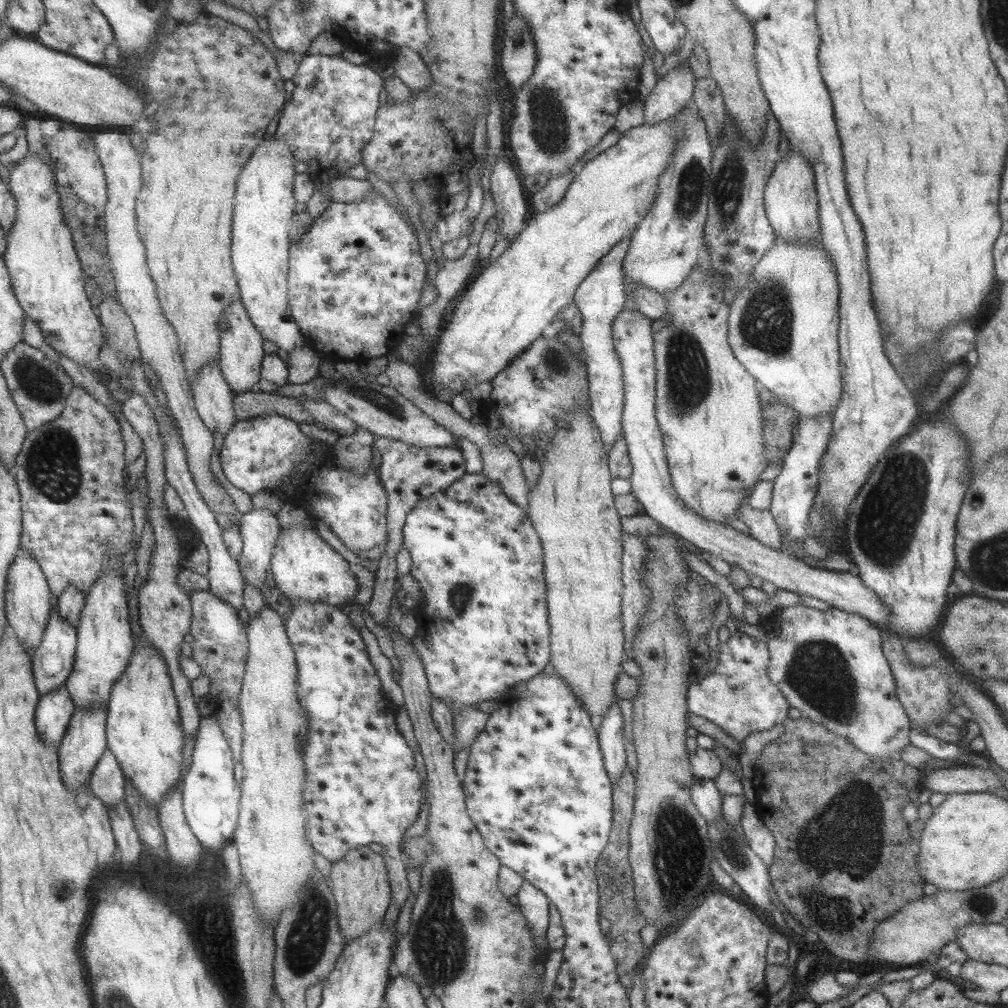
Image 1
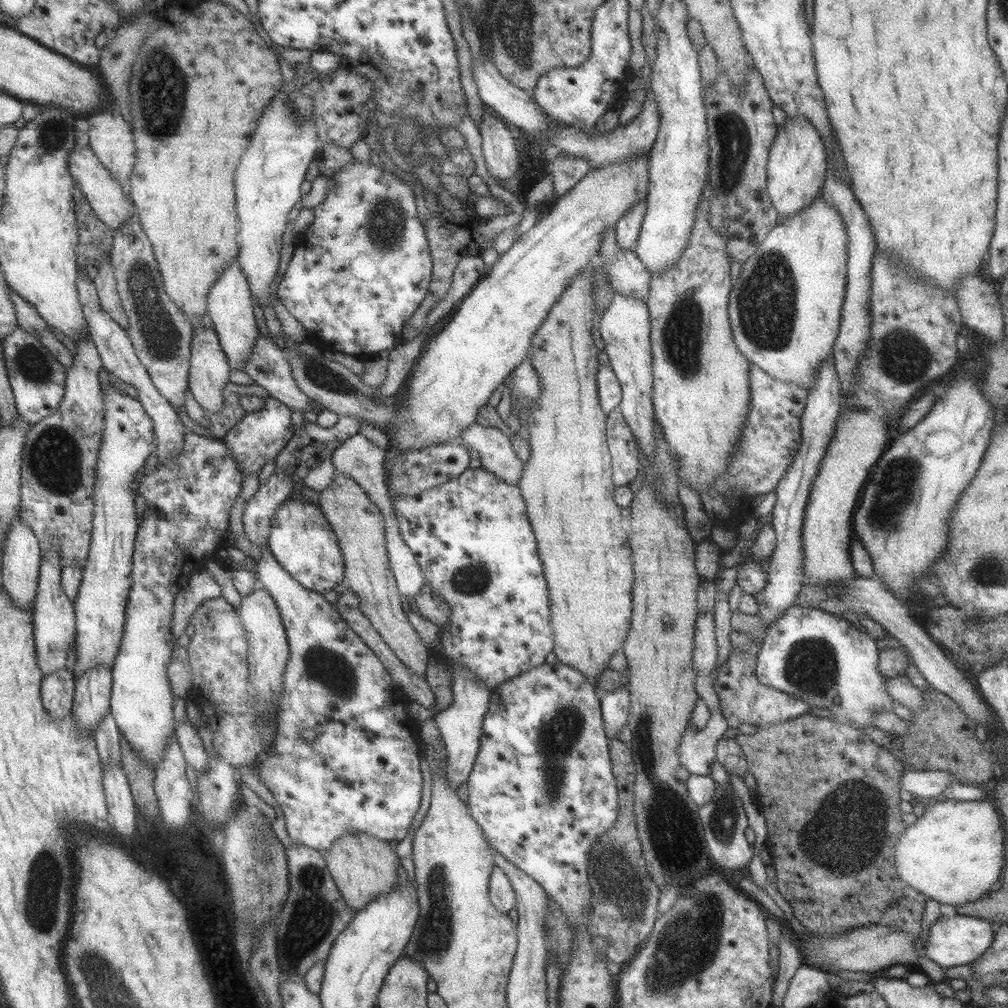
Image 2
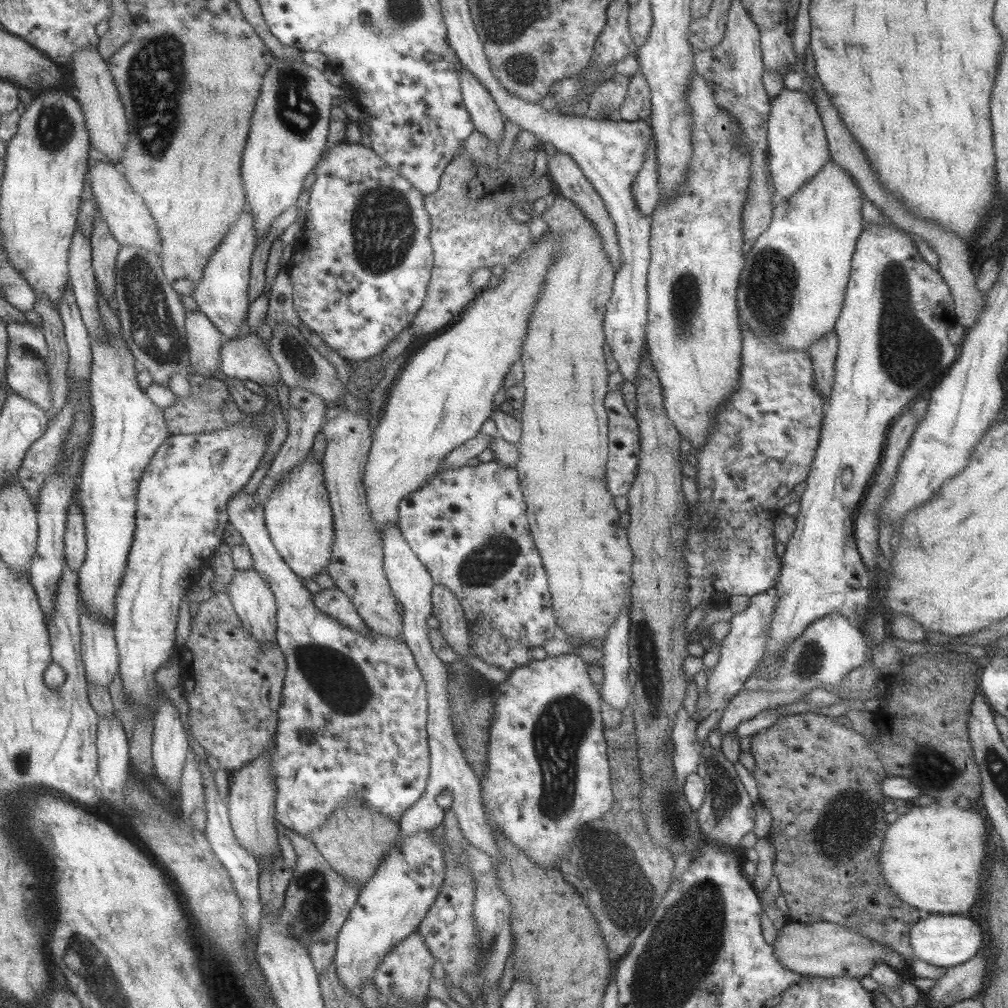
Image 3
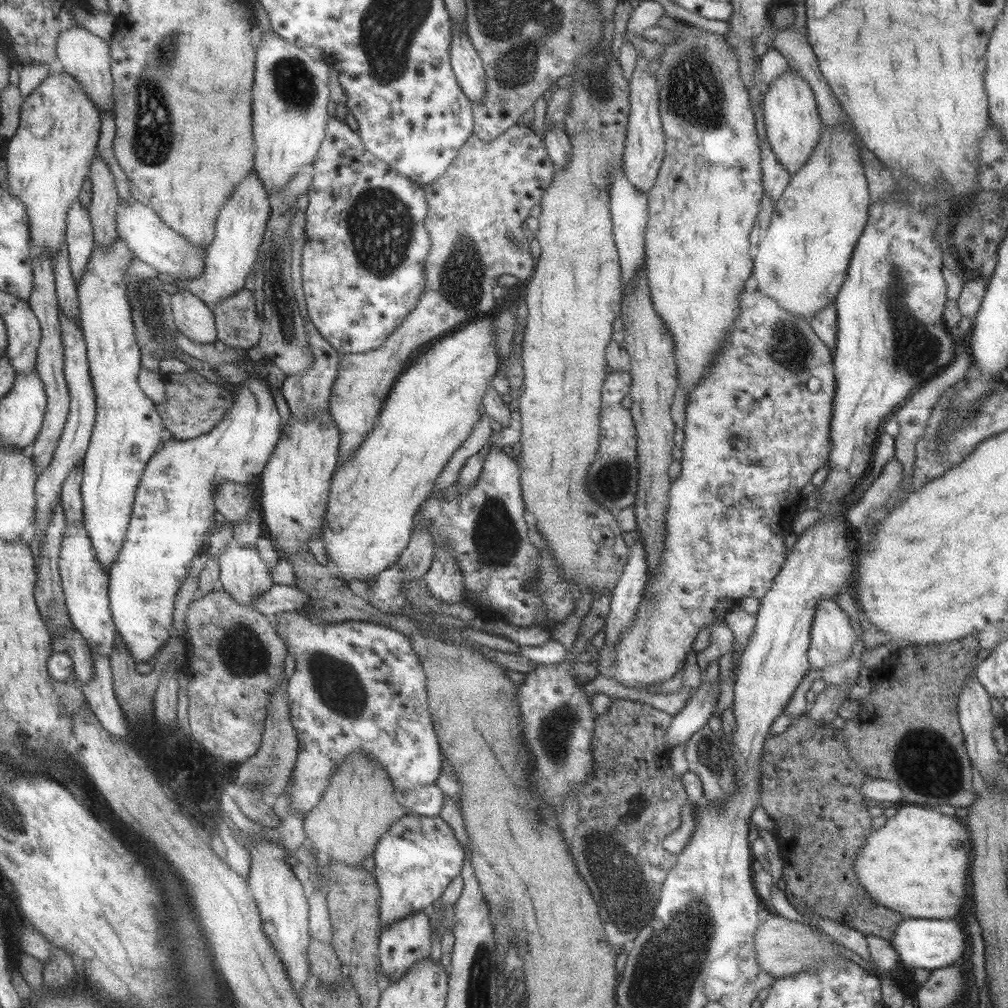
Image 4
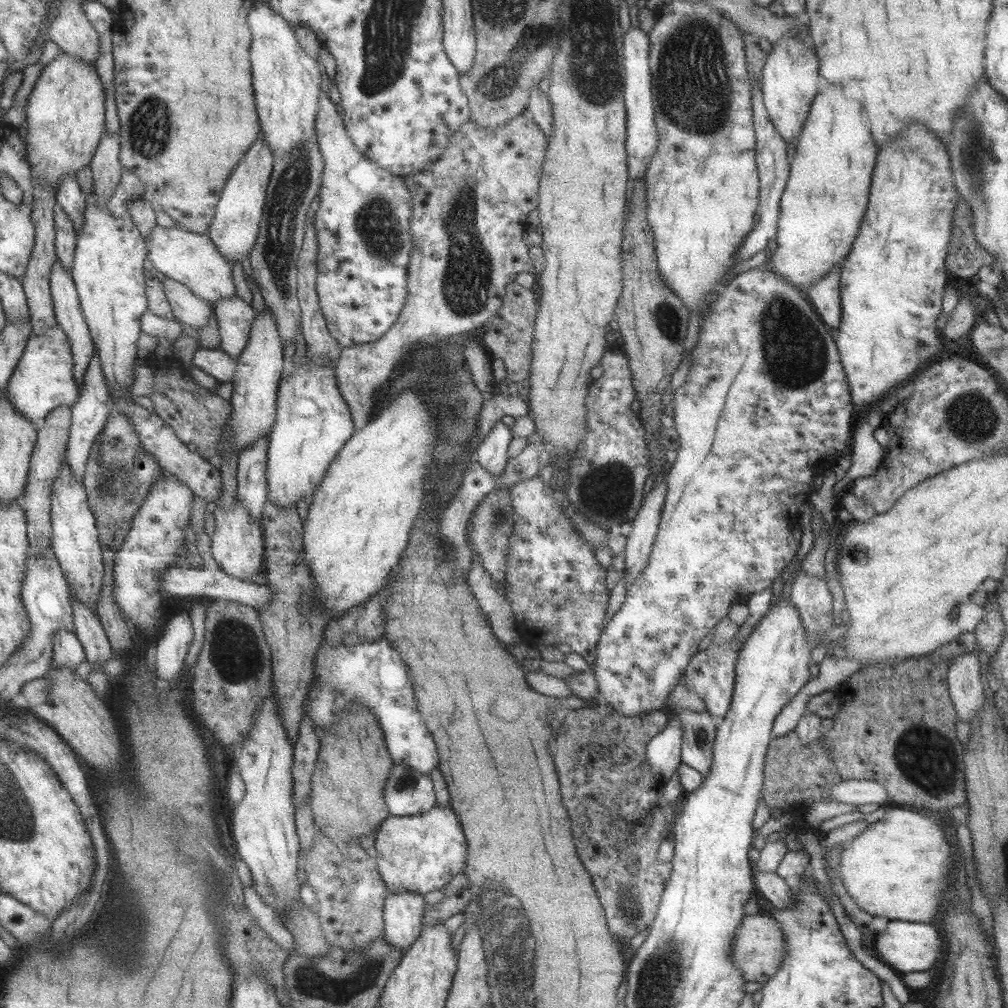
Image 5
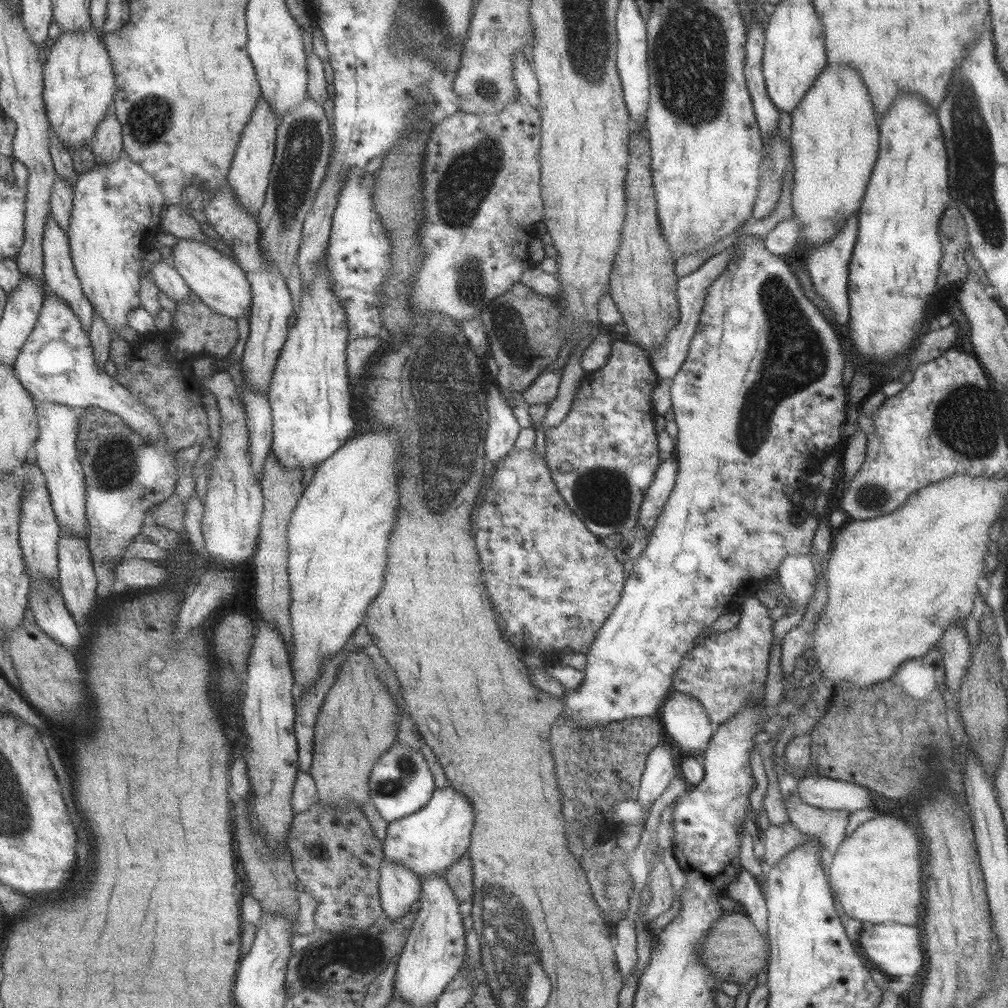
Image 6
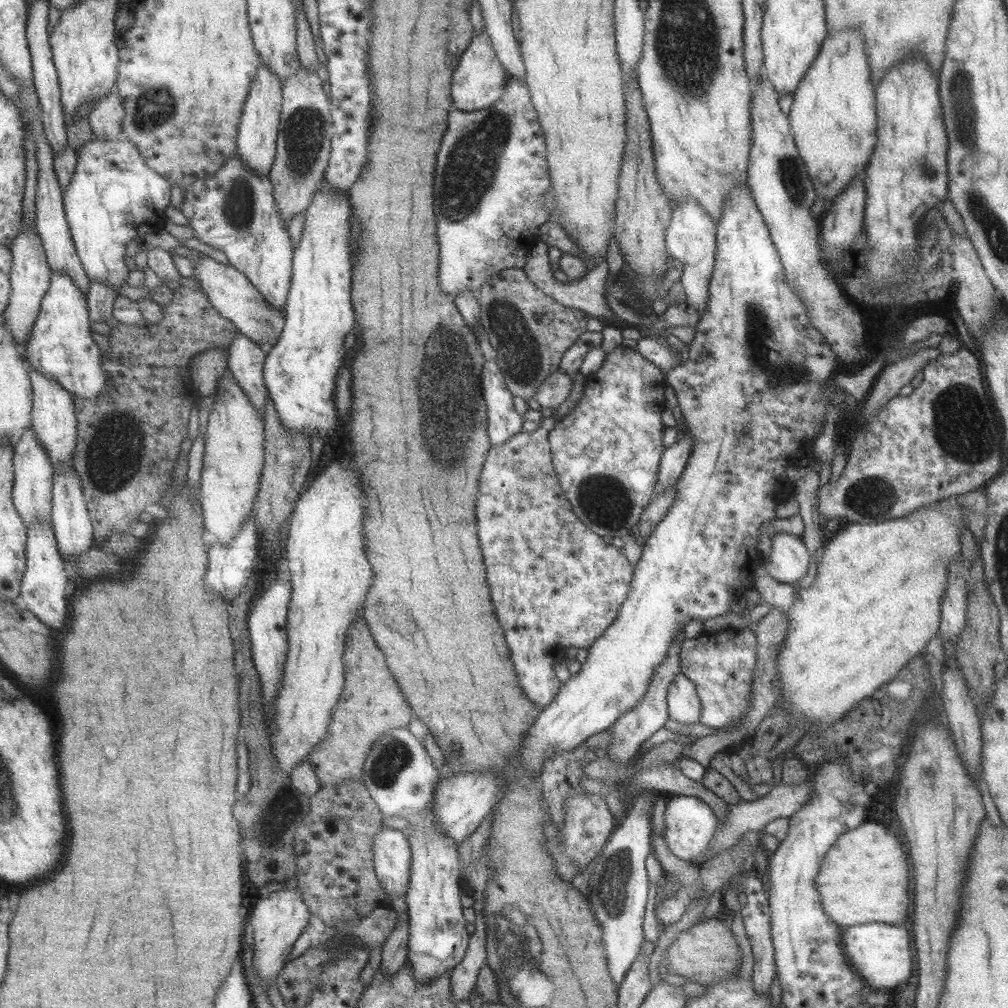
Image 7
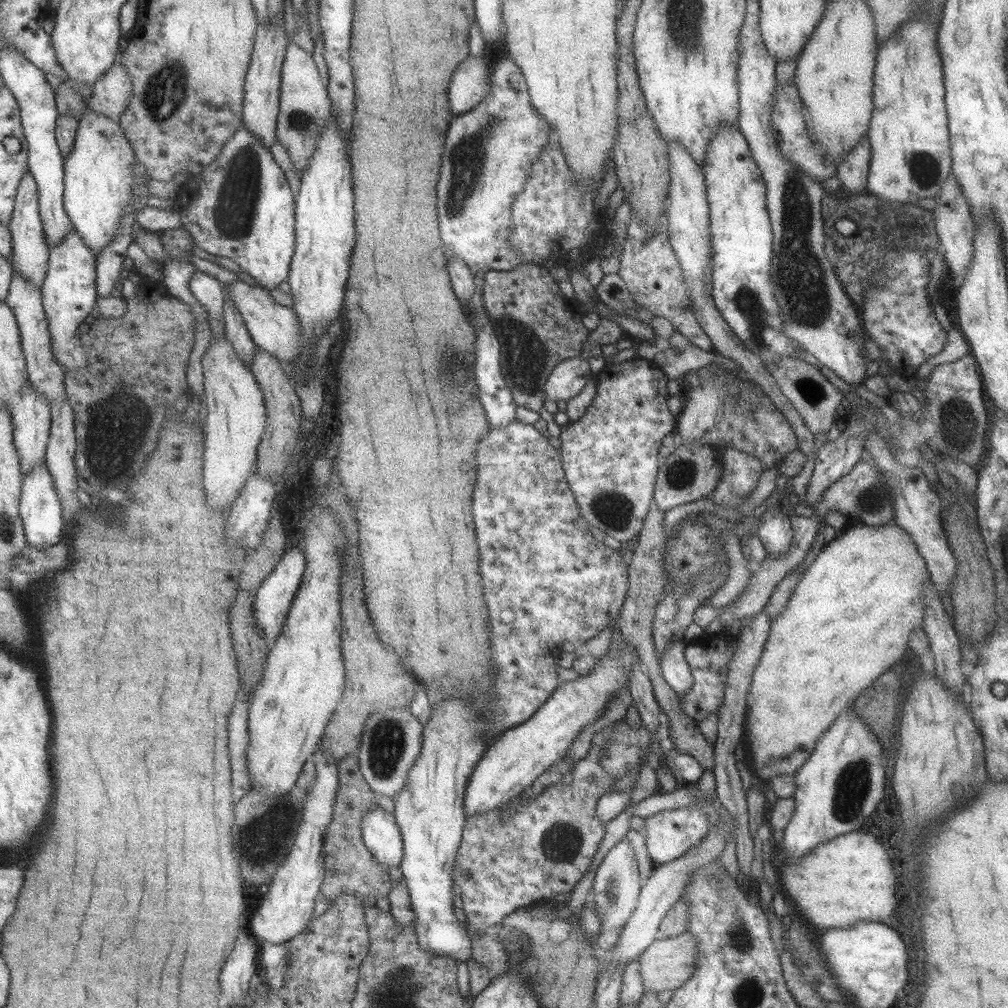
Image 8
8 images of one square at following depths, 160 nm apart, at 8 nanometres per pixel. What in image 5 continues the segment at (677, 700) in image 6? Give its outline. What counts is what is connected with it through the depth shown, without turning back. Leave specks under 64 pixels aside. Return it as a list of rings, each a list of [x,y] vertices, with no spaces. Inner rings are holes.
[[[678,708],[668,714],[677,717],[682,724],[680,762],[693,767],[705,778],[711,766],[718,721],[706,710],[693,712],[686,708]]]

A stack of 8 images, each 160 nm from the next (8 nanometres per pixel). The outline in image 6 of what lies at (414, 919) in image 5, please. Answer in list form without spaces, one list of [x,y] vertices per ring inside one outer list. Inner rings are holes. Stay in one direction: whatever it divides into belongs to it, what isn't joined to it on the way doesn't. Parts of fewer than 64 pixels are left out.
[[[382,859],[379,866],[380,908],[389,920],[401,919],[419,899],[419,879],[402,864]]]

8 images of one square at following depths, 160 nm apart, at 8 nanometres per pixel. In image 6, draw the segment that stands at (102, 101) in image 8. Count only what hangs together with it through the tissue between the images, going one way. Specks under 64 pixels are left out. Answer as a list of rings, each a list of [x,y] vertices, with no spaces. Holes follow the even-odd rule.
[[[114,113],[101,119],[92,138],[86,144],[91,149],[96,164],[111,164],[123,155],[121,129]]]

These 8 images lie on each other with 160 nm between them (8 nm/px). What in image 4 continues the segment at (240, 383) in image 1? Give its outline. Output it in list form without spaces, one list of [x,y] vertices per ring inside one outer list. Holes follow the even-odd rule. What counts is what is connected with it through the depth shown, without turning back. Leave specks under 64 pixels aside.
[[[250,170],[217,215],[213,240],[204,249],[202,271],[196,277],[177,280],[176,286],[190,292],[210,309],[222,298],[227,300],[232,294],[241,292],[243,280],[256,261],[269,213],[270,204],[265,189],[254,170]]]

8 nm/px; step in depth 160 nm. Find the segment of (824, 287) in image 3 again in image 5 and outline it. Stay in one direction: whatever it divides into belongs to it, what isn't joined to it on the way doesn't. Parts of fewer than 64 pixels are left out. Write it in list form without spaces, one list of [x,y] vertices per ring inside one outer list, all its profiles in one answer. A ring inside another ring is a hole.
[[[829,84],[827,91],[815,95],[809,107],[794,148],[795,156],[790,162],[785,191],[778,204],[774,236],[776,248],[768,251],[770,270],[782,276],[805,297],[809,287],[821,280],[836,264],[843,262],[849,252],[864,217],[872,170],[879,149],[872,141],[869,128],[861,122],[862,106],[857,101],[844,97],[842,89],[840,84]]]

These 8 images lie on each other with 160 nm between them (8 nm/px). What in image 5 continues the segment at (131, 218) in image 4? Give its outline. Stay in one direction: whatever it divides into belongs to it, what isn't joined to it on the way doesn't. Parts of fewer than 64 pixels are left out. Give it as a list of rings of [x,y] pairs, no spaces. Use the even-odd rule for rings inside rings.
[[[154,225],[144,239],[146,258],[157,272],[166,278],[184,284],[195,296],[209,304],[220,298],[229,299],[235,296],[231,279],[231,265],[217,252],[206,233],[195,234],[177,225],[161,227]]]

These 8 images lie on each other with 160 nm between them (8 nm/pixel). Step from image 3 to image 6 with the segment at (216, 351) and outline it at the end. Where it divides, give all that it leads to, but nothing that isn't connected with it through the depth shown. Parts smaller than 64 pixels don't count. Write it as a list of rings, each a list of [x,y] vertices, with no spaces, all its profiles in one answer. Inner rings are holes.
[[[159,260],[151,264],[150,273],[154,285],[174,302],[188,300],[189,287],[173,267]]]

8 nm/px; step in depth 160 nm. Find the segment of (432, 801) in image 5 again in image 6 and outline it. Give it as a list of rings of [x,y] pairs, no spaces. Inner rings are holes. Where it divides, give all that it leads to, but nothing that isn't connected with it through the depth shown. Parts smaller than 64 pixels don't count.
[[[398,742],[379,756],[372,766],[368,784],[371,802],[379,816],[387,823],[423,808],[435,789],[433,777],[422,753]]]

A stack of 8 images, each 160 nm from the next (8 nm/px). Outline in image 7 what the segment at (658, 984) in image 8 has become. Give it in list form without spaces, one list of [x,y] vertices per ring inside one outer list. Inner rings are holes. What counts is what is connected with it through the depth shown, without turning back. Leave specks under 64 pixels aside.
[[[711,918],[701,921],[683,930],[669,945],[661,959],[665,958],[668,972],[679,974],[689,982],[707,985],[730,978],[738,972],[741,964],[741,949],[737,945],[735,936],[731,933],[730,926],[723,919]]]

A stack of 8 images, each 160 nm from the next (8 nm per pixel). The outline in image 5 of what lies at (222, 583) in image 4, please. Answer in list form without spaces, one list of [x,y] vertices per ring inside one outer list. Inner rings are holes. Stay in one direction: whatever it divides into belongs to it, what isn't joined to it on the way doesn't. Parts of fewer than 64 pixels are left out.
[[[238,500],[228,511],[219,511],[213,505],[210,508],[214,517],[214,530],[210,538],[213,560],[225,574],[249,582],[250,576],[263,571],[264,538],[260,521],[253,521],[238,504]]]

